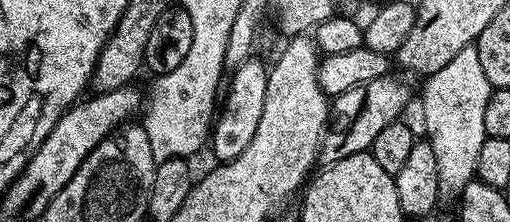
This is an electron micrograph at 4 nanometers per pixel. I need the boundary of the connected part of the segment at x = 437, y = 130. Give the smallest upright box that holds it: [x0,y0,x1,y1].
[422,45,493,204]

